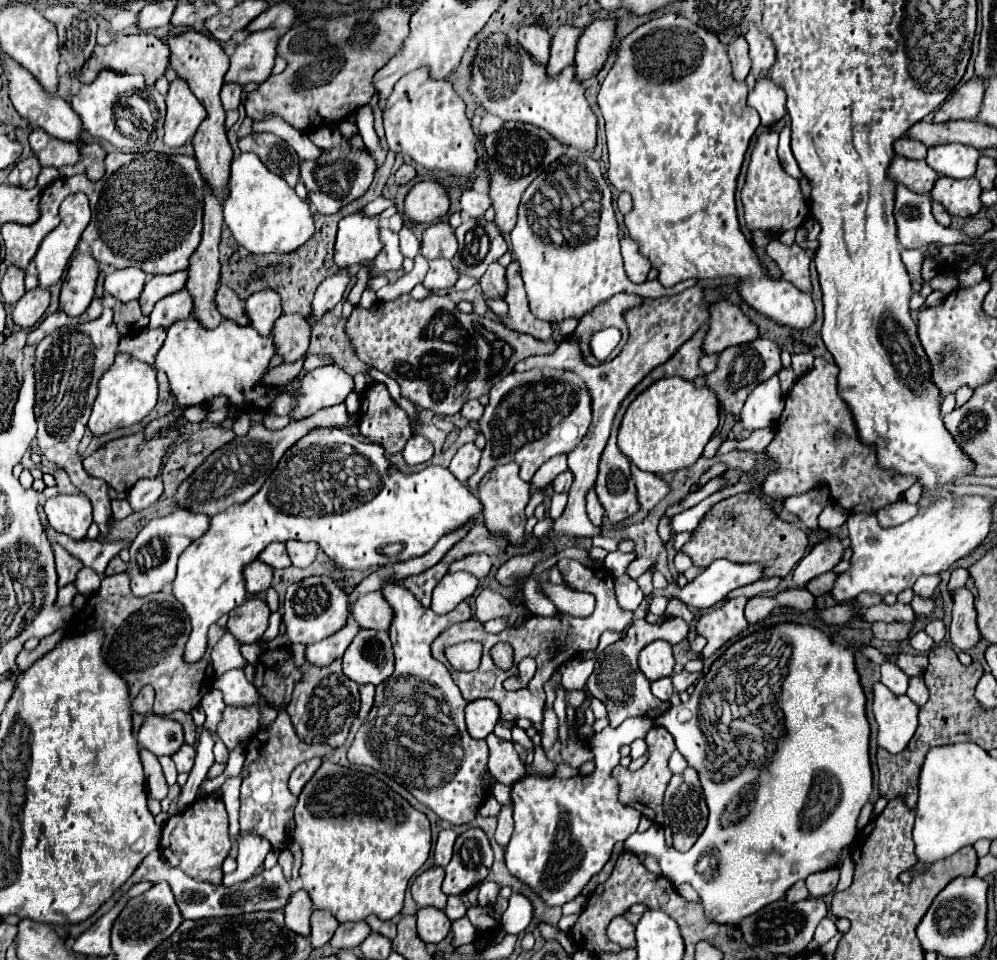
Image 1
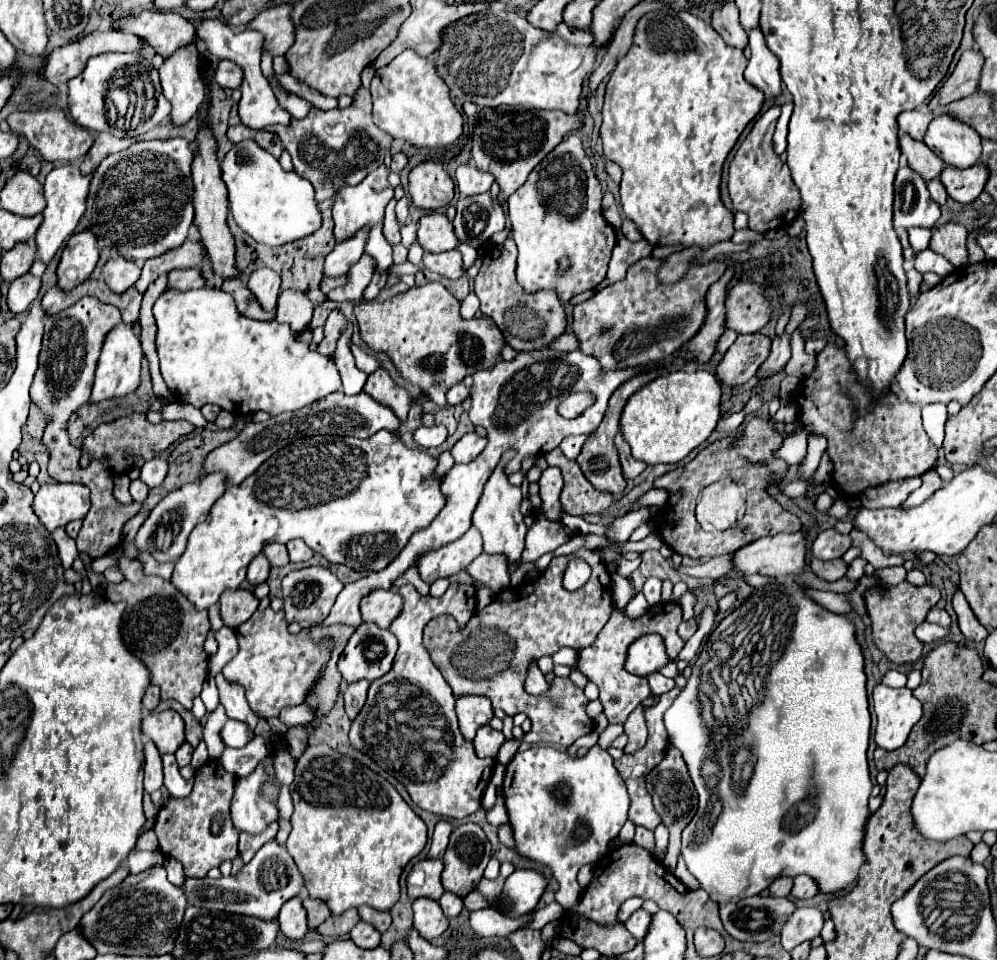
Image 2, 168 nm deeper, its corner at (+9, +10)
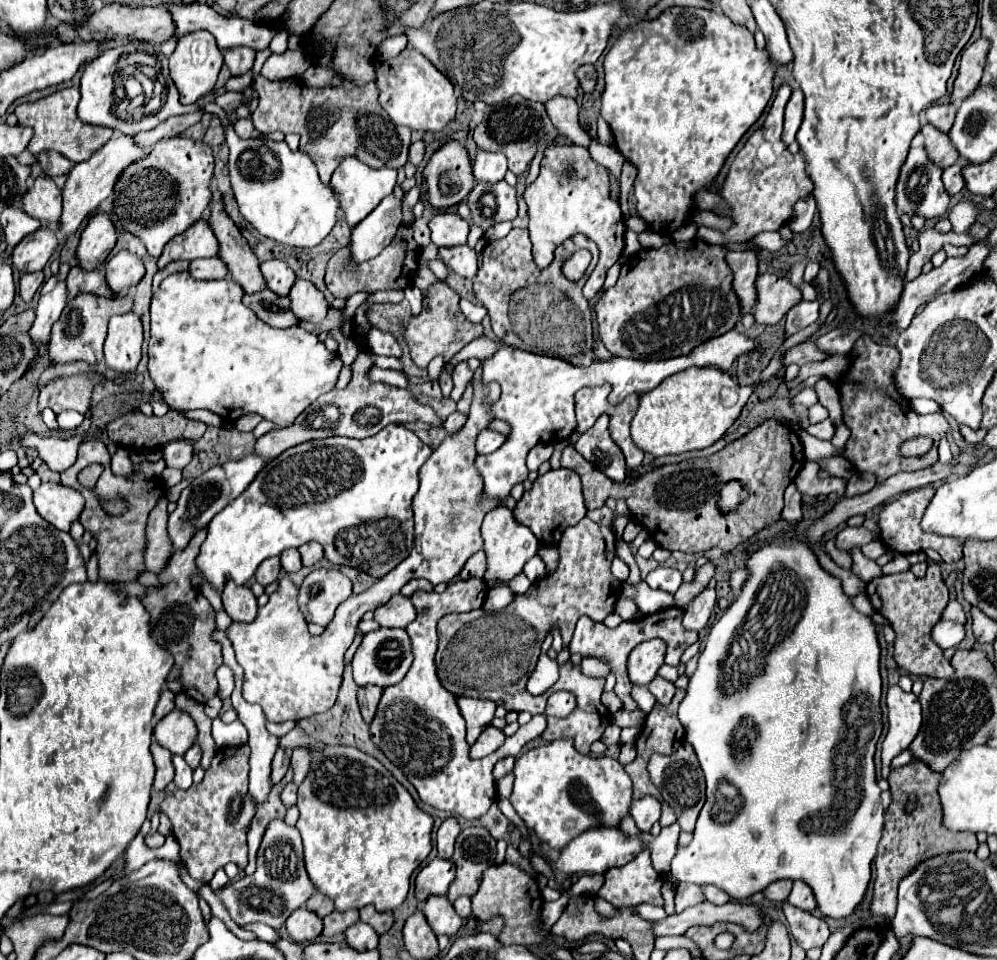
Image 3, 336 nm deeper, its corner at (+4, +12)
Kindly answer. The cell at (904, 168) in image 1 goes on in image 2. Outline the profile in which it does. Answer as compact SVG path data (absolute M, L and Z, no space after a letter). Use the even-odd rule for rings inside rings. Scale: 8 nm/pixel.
M900 135L900 151L908 159L908 165L926 181L936 179L944 169L942 159L938 159L922 141L914 141L908 135Z

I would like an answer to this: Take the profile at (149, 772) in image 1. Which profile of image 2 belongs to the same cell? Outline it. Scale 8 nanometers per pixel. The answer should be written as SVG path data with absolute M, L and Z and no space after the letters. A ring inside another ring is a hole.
M152 741L144 743L144 791L152 793L162 787L162 759Z

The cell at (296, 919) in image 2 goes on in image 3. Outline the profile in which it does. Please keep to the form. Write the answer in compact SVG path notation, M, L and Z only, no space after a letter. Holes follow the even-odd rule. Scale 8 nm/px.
M297 909L287 919L287 933L295 943L315 941L323 931L323 921L307 909Z

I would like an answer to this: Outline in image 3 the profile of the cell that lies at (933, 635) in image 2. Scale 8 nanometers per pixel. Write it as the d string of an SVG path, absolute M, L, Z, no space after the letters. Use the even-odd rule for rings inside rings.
M941 619L935 625L935 633L931 633L931 637L941 649L949 649L949 647L955 647L963 641L965 627L961 623L955 623L955 621L943 621Z

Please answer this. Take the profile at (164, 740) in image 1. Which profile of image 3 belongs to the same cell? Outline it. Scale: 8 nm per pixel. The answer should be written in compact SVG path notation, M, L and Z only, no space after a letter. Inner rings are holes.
M175 709L155 725L153 735L173 755L185 755L197 739L197 725L189 713Z

